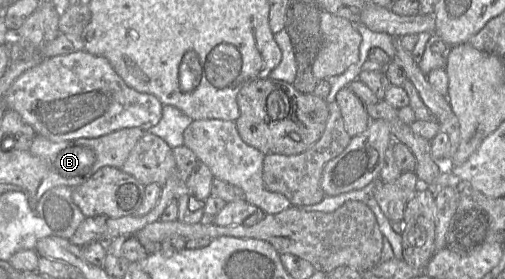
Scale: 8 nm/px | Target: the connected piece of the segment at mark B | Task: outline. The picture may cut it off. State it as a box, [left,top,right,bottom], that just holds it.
[30,127,145,204]

